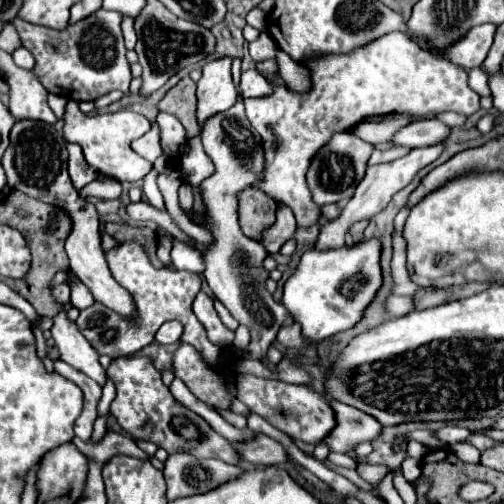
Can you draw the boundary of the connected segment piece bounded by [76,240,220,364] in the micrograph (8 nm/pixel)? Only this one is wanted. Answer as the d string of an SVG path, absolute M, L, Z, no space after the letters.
M128 240L122 244L116 244L106 252L108 268L112 270L112 276L116 282L124 284L124 288L130 292L136 304L134 318L126 318L116 314L114 310L106 308L100 302L94 302L90 308L80 310L80 316L76 320L80 332L84 338L96 348L98 354L108 354L110 358L118 356L132 356L140 352L144 346L154 342L156 330L166 320L178 320L184 324L184 340L192 344L196 350L200 350L210 364L216 364L220 358L220 346L212 344L206 336L204 326L198 322L198 318L192 312L192 302L196 294L200 292L200 278L192 272L180 272L172 268L156 270L146 254L146 248L140 242Z

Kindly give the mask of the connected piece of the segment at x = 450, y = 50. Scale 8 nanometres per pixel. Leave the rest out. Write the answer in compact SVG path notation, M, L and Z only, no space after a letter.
M480 24L480 26L472 28L472 32L468 32L462 40L458 40L456 44L452 44L448 48L434 48L428 44L428 40L424 36L416 36L416 40L418 40L420 48L430 52L432 56L448 60L450 64L456 64L458 68L464 68L466 72L470 72L472 68L482 66L490 46L492 46L494 32L496 32L494 24Z

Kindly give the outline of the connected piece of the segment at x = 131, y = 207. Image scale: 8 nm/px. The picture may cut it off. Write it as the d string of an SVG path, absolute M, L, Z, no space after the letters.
M146 202L128 204L128 206L126 206L126 212L128 212L128 216L134 218L134 220L154 220L154 222L158 222L160 226L164 226L170 234L174 234L176 240L188 242L188 236L186 236L186 234L172 222L172 218L170 218L166 212L156 210L156 208L152 208L150 204L146 204Z

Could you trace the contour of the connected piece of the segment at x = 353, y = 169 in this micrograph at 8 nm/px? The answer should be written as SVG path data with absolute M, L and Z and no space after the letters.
M350 132L334 134L332 140L316 152L316 158L310 160L310 170L308 170L306 184L310 186L312 200L316 204L324 206L324 204L340 202L344 198L352 198L354 188L364 178L366 162L368 162L368 156L372 154L372 150L374 150L374 146L370 146L368 142L352 136Z

